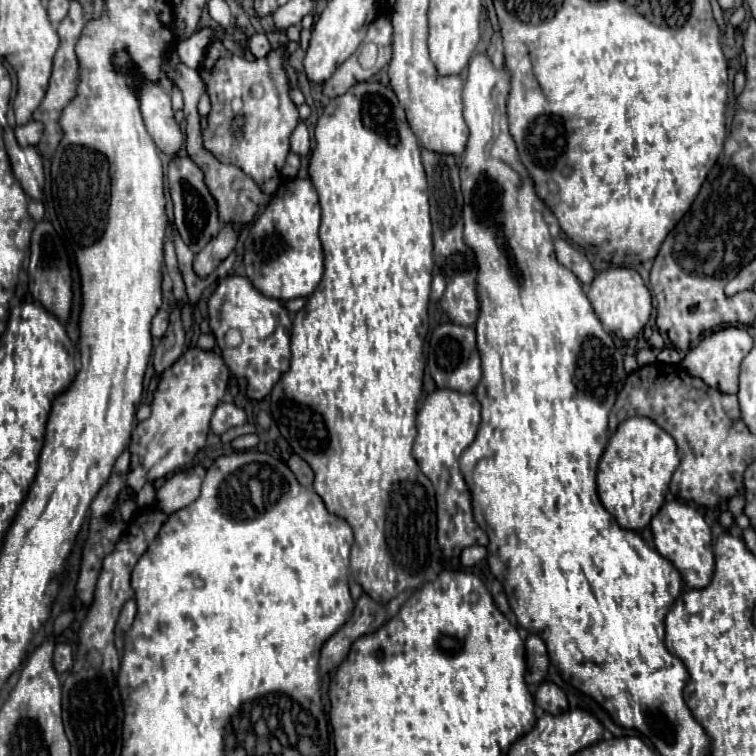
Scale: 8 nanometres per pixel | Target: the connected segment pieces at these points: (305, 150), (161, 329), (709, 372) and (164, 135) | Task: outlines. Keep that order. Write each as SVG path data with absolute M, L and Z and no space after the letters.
M300 122L296 126L296 130L292 132L292 152L298 156L308 156L310 154L310 134L304 122Z
M160 310L154 320L152 320L152 334L156 338L162 338L166 334L166 328L168 328L168 320L170 320L170 312L166 310Z
M724 328L724 330L712 332L696 348L692 348L682 360L682 368L692 376L704 380L704 384L708 384L714 390L720 390L724 394L736 394L740 364L750 350L752 350L752 338L744 328Z
M142 82L138 84L138 96L146 130L158 150L166 156L178 156L178 152L186 146L186 134L174 120L168 92L160 84Z

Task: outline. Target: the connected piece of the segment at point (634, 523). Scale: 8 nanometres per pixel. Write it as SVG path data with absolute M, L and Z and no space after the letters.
M634 416L618 424L610 434L608 446L598 464L598 496L604 508L626 530L642 530L664 504L670 478L678 468L680 458L676 444L654 420Z

